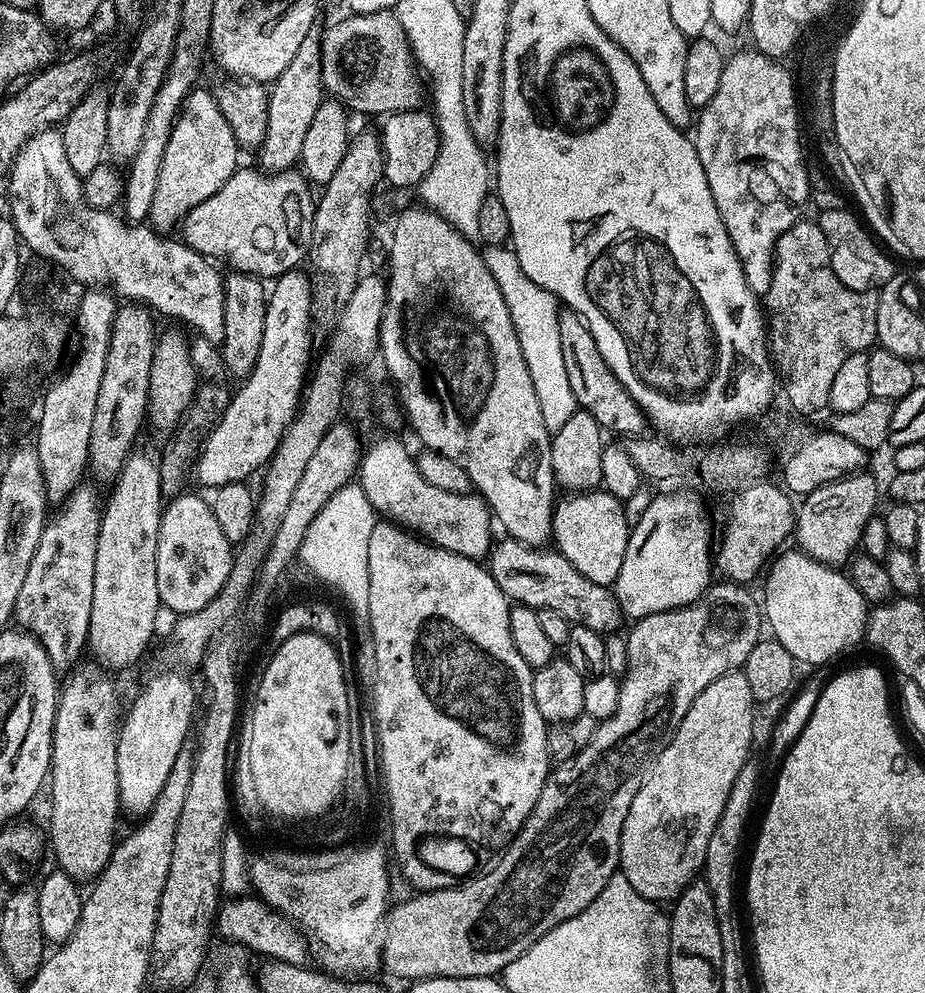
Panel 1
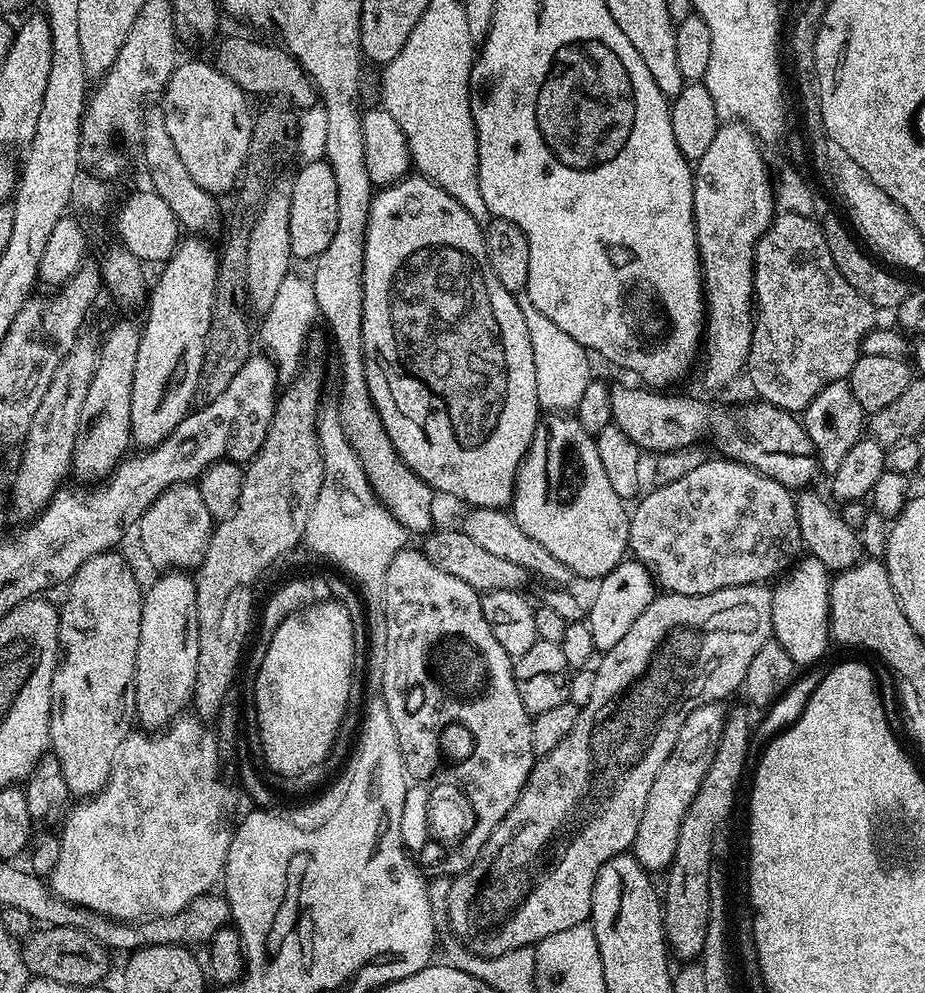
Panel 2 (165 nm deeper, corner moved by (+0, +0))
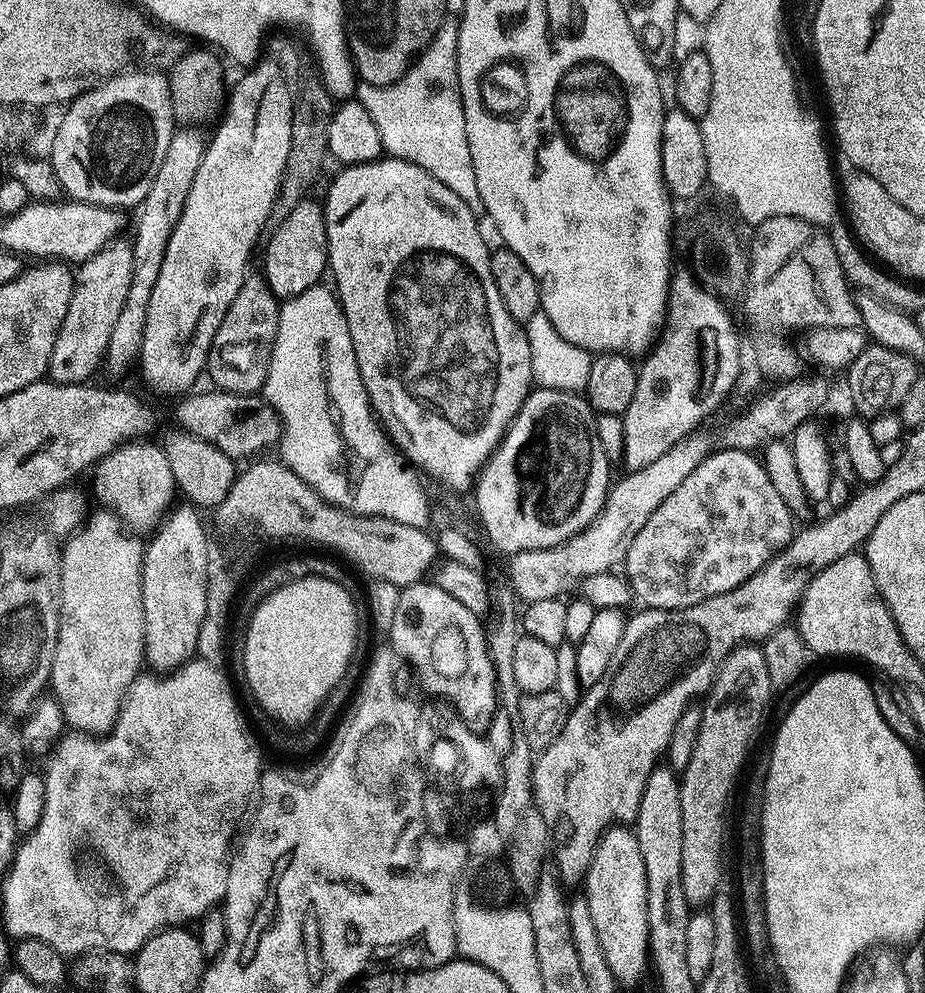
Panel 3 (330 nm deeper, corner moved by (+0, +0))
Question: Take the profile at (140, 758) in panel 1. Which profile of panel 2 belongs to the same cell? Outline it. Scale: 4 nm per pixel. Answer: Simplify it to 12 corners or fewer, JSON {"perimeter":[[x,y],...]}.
{"perimeter":[[196,581],[143,593],[136,715],[163,730],[192,704]]}

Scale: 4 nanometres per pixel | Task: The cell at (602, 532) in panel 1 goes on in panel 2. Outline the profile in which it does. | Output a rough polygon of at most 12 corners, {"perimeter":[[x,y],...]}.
{"perimeter":[[548,414],[510,515],[576,578],[629,551],[595,435]]}

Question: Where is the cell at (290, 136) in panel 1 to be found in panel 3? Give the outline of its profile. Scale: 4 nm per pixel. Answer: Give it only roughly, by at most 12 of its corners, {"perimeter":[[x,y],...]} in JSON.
{"perimeter":[[245,276],[208,351],[219,391],[263,389],[281,301]]}

